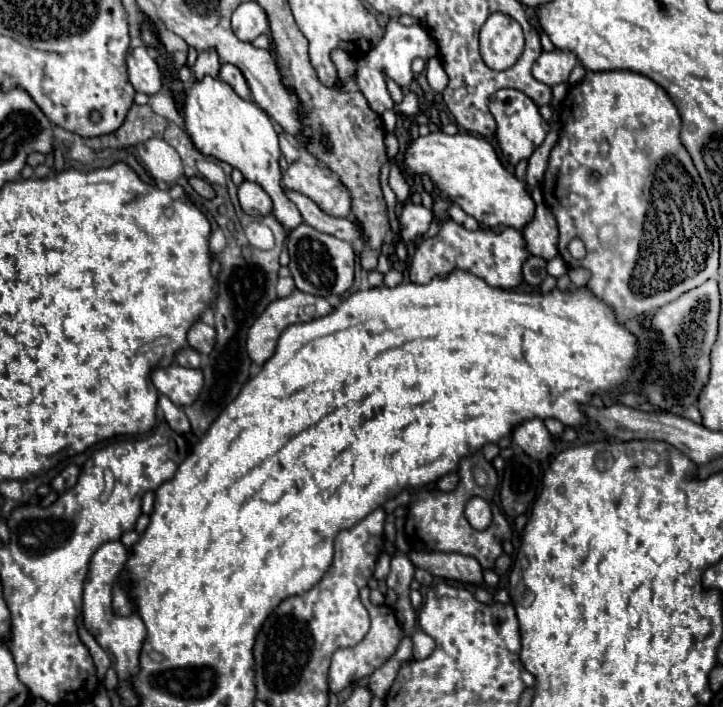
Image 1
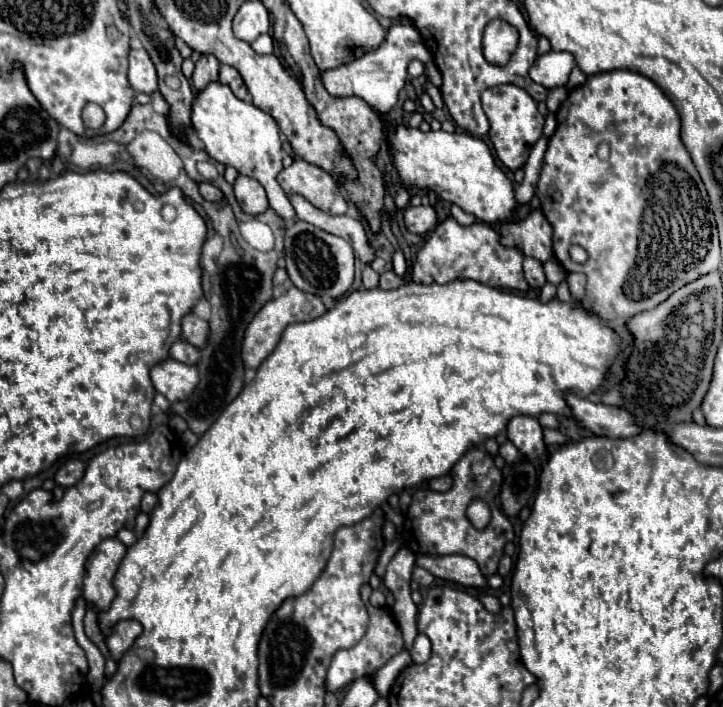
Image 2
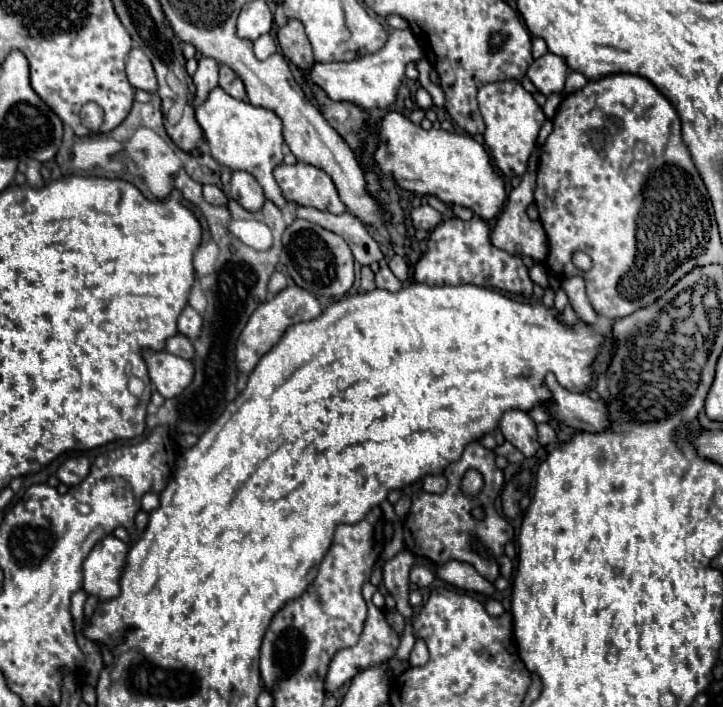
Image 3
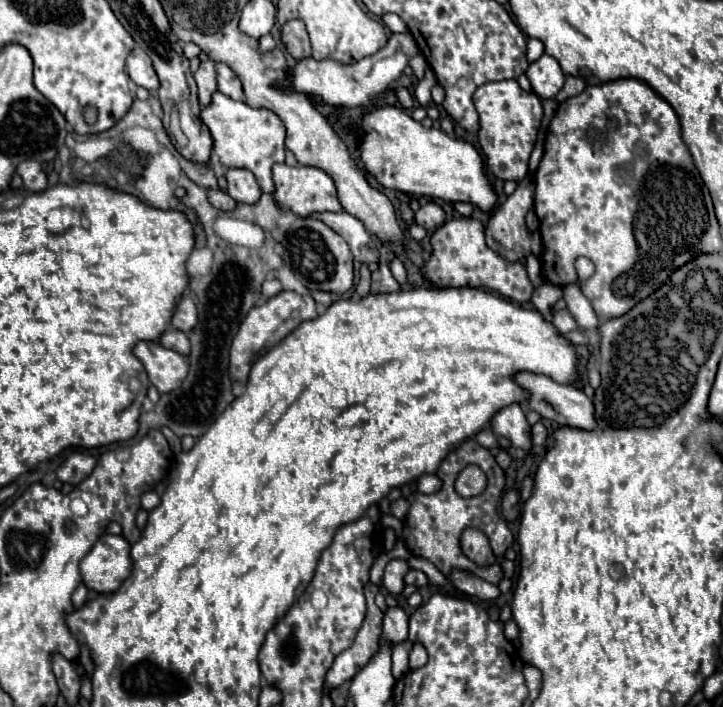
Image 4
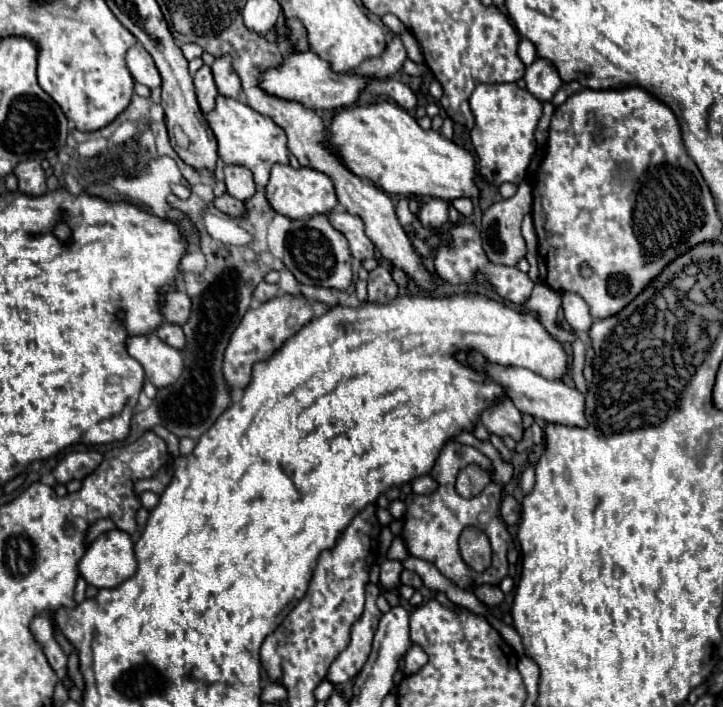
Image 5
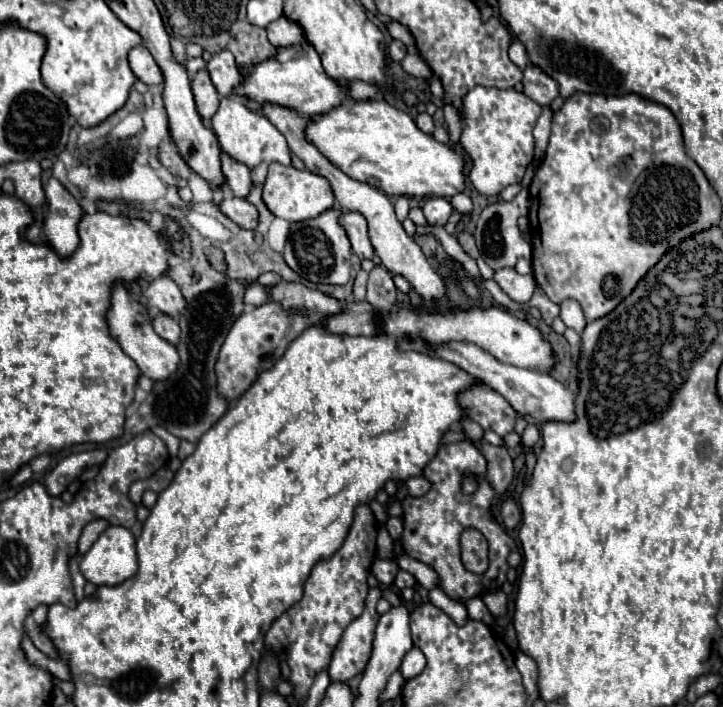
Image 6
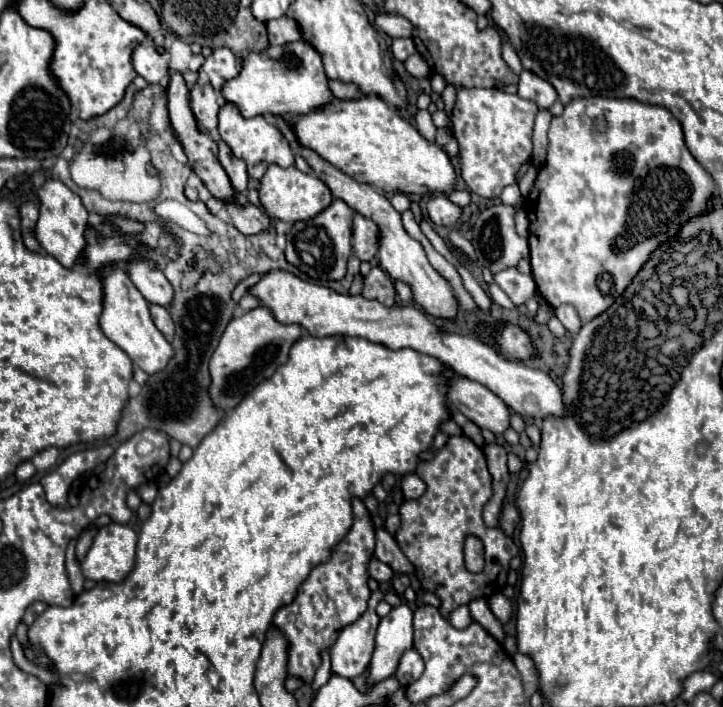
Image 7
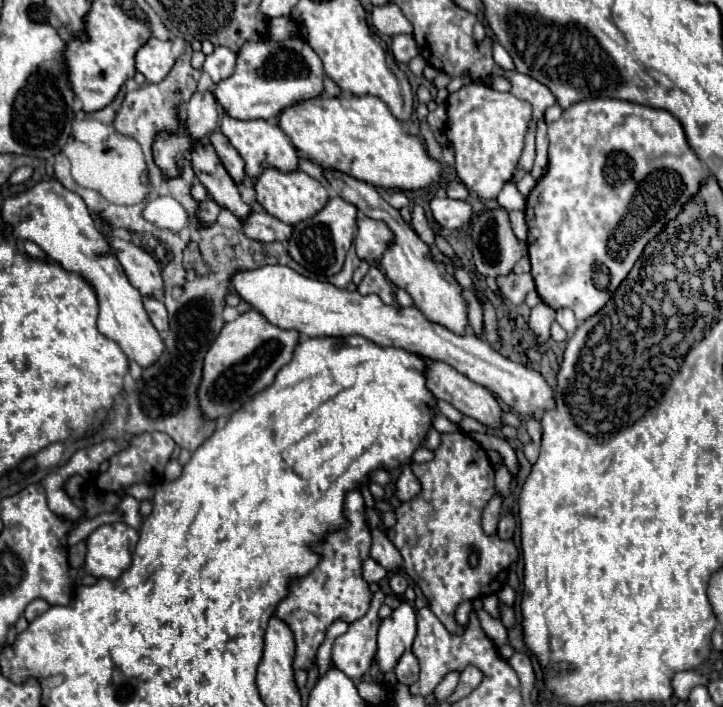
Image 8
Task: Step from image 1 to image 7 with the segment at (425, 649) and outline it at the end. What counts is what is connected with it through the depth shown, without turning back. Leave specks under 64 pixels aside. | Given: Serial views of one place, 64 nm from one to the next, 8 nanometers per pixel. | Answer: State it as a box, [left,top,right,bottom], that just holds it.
[394,650,424,686]

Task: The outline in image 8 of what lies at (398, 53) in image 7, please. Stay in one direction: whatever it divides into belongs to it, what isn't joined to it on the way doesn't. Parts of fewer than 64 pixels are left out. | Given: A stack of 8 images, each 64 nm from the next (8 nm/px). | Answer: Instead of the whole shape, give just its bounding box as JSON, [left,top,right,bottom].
[392,36,420,62]

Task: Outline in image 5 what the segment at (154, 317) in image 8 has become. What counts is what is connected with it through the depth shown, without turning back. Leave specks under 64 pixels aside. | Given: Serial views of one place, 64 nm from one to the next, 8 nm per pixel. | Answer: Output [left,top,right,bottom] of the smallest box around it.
[156,322,184,350]

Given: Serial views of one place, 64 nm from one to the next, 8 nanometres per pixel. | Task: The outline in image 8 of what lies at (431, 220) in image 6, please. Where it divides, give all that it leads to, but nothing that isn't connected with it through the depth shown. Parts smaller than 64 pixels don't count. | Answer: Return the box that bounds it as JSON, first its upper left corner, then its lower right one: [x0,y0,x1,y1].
[430,198,472,230]

